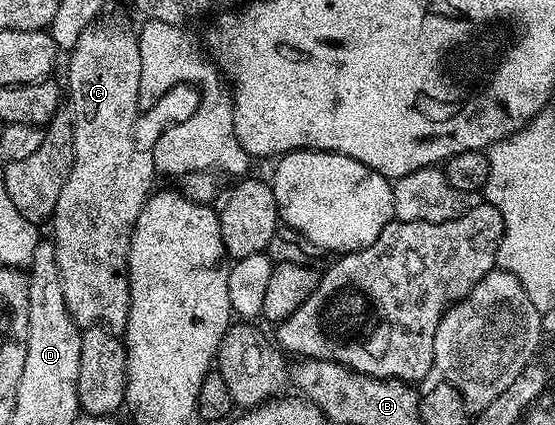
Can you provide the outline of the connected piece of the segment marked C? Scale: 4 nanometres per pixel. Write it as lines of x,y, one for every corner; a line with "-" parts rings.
106,18
89,23
84,33
80,33
76,45
68,51
70,64
66,67
65,86
68,88
70,122
74,124
74,164
68,173
68,181
64,181
64,189
60,189
60,201
56,201
52,216
52,242
56,249
60,281
64,285
64,301
74,322
82,329
101,325
113,335
122,337
126,333
130,312
130,238
140,217
140,209
150,198
156,184
154,159
148,152
141,151
134,140
134,122
140,116
138,37
124,24

